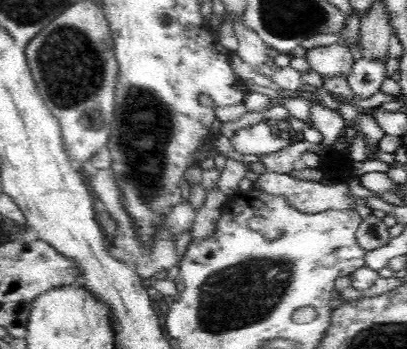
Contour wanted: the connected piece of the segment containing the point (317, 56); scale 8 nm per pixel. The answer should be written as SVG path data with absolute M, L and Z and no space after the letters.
M324 45L316 49L308 49L306 60L310 68L324 77L347 77L354 66L354 56L348 46Z

